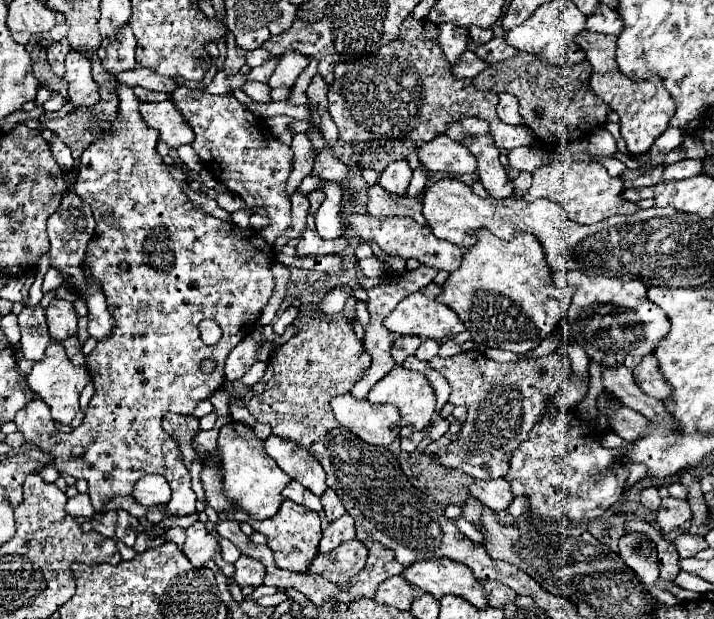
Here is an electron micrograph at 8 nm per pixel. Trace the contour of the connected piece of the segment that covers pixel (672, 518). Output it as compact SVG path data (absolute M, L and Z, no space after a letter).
M665 496L659 510L657 510L657 526L659 526L659 530L663 534L669 534L675 528L683 526L687 520L691 520L689 502Z

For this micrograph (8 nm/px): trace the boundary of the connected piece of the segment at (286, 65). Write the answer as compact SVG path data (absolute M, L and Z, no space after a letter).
M301 54L301 62L279 62L279 66L273 70L273 86L293 86L295 78L307 68L307 56Z

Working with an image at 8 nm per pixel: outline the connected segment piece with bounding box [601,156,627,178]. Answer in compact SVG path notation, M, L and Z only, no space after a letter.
M613 156L603 158L603 160L601 160L601 164L603 164L603 166L607 166L607 172L609 172L613 178L619 178L619 176L623 174L623 170L627 168L621 160L617 160L617 158L613 158Z

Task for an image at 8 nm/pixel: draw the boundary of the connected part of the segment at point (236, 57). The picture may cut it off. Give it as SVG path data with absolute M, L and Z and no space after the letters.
M227 34L227 56L223 60L223 70L227 76L233 76L241 70L241 66L245 64L245 50L241 50L235 42L233 42L233 34Z

